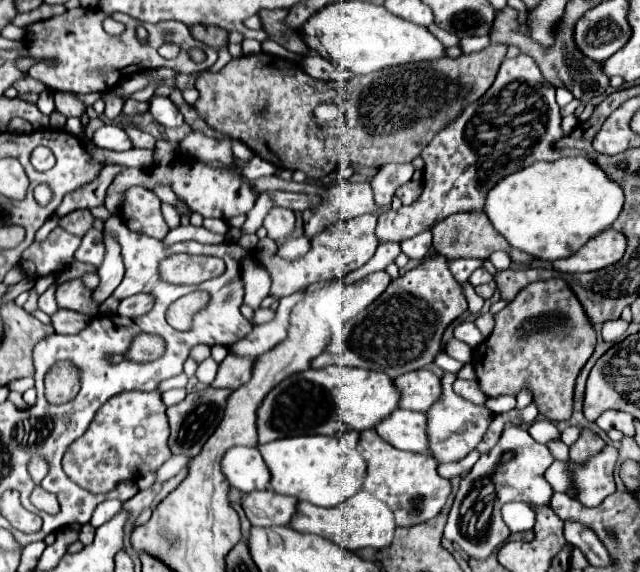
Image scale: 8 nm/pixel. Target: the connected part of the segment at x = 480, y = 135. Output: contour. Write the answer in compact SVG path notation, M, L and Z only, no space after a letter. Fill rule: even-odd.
M519 54L517 58L507 58L503 60L499 74L487 90L485 96L481 96L475 104L469 104L467 110L463 110L463 116L455 120L449 128L439 132L435 140L421 152L424 161L423 168L423 192L413 204L403 206L399 210L389 210L383 216L379 216L375 236L379 244L385 242L403 242L423 230L431 230L437 222L443 218L455 214L455 212L483 212L485 208L485 198L487 192L505 176L531 166L533 162L539 160L559 160L565 156L587 156L581 150L569 150L569 148L559 148L557 142L563 138L563 128L561 128L561 112L555 102L555 86L545 82L539 66L535 60L527 54Z

